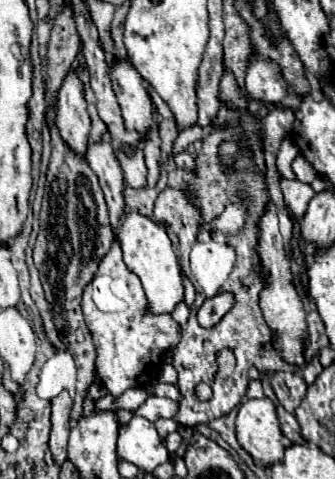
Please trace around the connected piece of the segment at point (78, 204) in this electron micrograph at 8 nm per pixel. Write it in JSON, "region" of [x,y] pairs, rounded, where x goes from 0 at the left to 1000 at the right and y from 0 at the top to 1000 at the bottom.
{"region":[[[152,225],[140,234],[140,251],[158,267],[152,296],[158,296],[158,322],[146,338],[140,359],[140,384],[134,384],[134,409],[128,409],[128,434],[116,451],[116,489],[110,509],[99,518],[99,543],[116,564],[116,580],[134,605],[134,622],[152,639],[152,660],[164,672],[164,685],[176,693],[182,714],[206,727],[218,739],[218,752],[230,760],[230,823],[218,831],[212,868],[218,877],[242,877],[242,843],[254,835],[254,810],[290,793],[284,785],[284,722],[266,685],[254,681],[248,651],[242,651],[242,618],[254,593],[278,585],[301,539],[325,526],[331,505],[343,501],[343,484],[325,468],[325,443],[313,434],[313,413],[296,392],[284,359],[266,351],[254,330],[206,317],[200,301],[182,292],[176,271],[164,267],[158,251],[164,230]]]}

